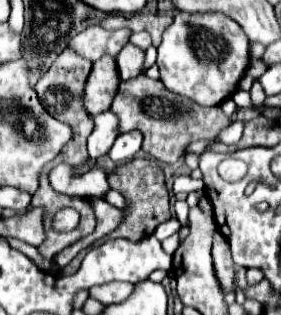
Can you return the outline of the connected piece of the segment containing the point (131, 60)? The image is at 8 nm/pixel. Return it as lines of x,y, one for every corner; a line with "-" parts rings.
126,43
124,49
118,53
116,61
118,61
118,71
120,71
122,81
138,77
142,71
142,65
144,65
144,49
140,49
132,43

